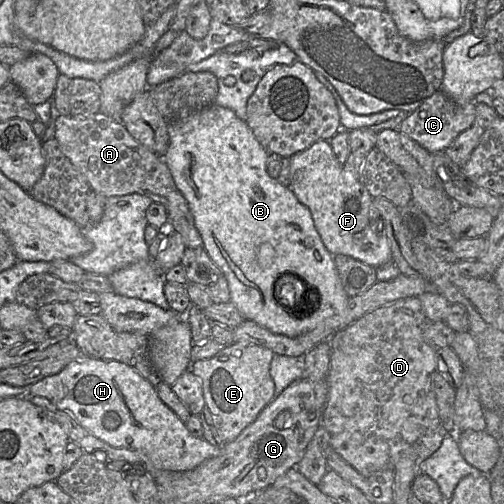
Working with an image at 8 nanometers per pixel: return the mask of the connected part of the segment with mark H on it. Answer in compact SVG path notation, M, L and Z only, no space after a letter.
M91 357L77 359L70 362L58 374L31 385L27 395L48 399L59 410L72 415L96 438L114 448L126 448L143 453L159 470L178 472L193 470L204 461L216 457L222 448L211 445L205 439L194 437L186 424L159 398L155 386L135 369L116 360Z

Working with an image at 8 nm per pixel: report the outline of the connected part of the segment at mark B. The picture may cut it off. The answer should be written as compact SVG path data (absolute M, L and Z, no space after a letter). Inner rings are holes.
M212 104L203 109L193 111L183 115L182 117L170 121L169 128L169 145L168 149L163 156L164 161L167 163L175 184L180 192L183 194L188 202L189 209L194 218L194 224L203 240L203 248L208 253L213 262L221 269L223 275L228 281L230 291L230 302L232 302L245 320L251 320L263 326L270 331L285 335L288 337L297 337L314 330L320 323L328 318L336 316L343 312L348 305L349 296L347 295L342 282L340 280L338 271L335 266L334 256L326 249L321 237L315 227L314 220L310 210L300 203L292 190L283 186L276 179L273 179L267 171L267 162L270 157L268 151L260 144L255 137L253 131L248 126L246 121L241 120L233 110ZM285 274L297 275L300 279L306 281L307 296L313 298L314 303L310 307L304 308L309 304L309 298L299 306L291 306L288 308L284 306L276 296L276 285L281 276Z

